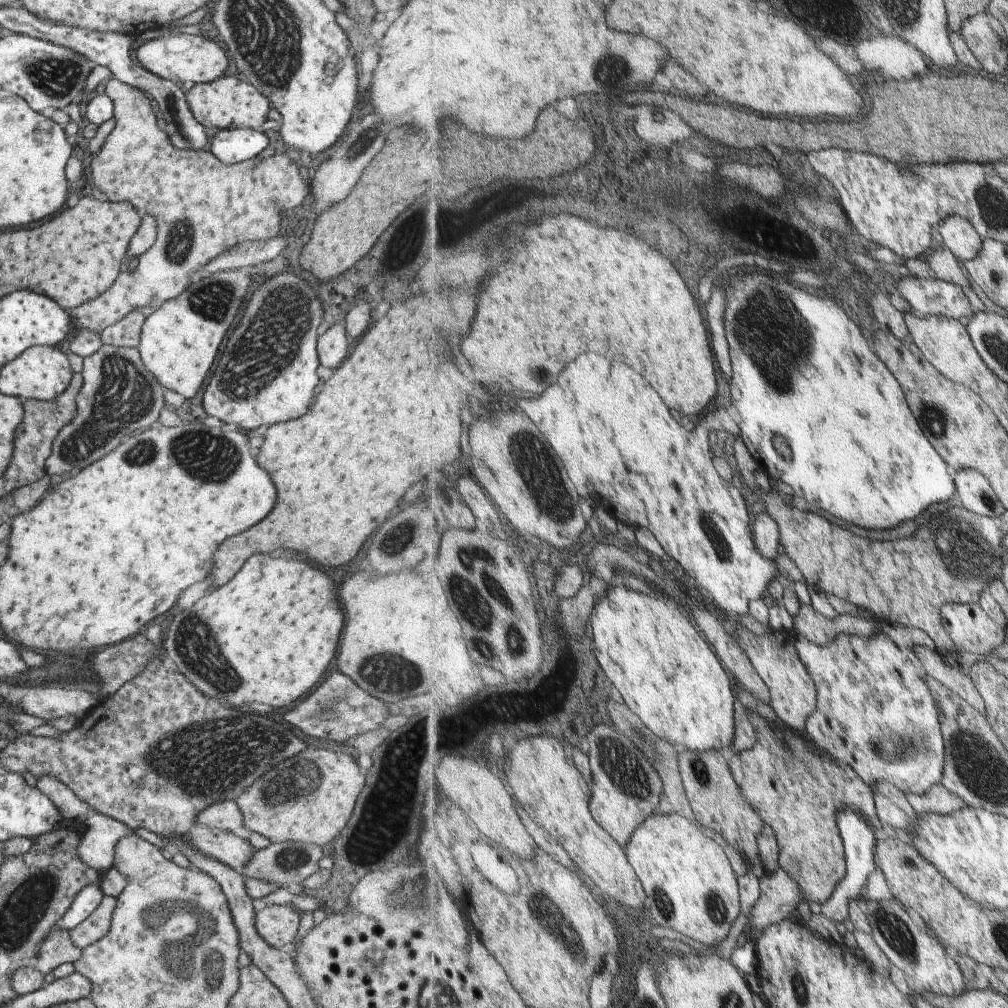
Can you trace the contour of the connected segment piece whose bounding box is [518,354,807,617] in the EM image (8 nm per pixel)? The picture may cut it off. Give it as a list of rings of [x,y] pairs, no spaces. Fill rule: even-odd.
[[[585,354],[575,360],[575,364],[559,376],[559,382],[539,398],[518,398],[518,401],[521,402],[518,407],[536,428],[541,428],[547,440],[555,444],[555,450],[565,462],[581,496],[591,496],[601,504],[609,504],[609,510],[615,512],[619,520],[643,526],[655,534],[665,552],[686,568],[697,583],[713,595],[714,604],[731,617],[749,614],[749,602],[766,596],[770,585],[780,577],[785,584],[801,582],[807,585],[806,576],[789,555],[783,554],[773,560],[762,555],[756,540],[753,540],[751,516],[741,490],[717,473],[713,452],[709,452],[711,426],[719,424],[719,430],[733,430],[735,438],[739,435],[736,420],[729,416],[726,408],[717,408],[711,414],[710,418],[717,422],[710,420],[710,424],[701,424],[695,432],[683,432],[685,428],[673,418],[673,414],[669,414],[663,398],[641,374],[621,360],[617,362],[599,354]],[[703,476],[707,482],[697,484]]]

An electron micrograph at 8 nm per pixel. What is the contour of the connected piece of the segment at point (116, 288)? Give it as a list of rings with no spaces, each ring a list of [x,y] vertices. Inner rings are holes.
[[[111,77],[105,84],[104,94],[111,99],[115,126],[92,154],[89,178],[97,186],[97,190],[101,190],[107,196],[107,200],[127,200],[137,212],[155,216],[153,220],[157,236],[153,246],[138,256],[137,266],[132,273],[121,273],[123,276],[117,276],[101,296],[96,296],[68,311],[72,320],[70,340],[77,329],[86,328],[101,332],[106,326],[122,319],[128,312],[141,309],[149,314],[167,299],[175,298],[194,282],[192,276],[194,270],[199,268],[199,258],[209,260],[230,246],[242,242],[269,240],[277,236],[284,228],[286,219],[283,217],[289,216],[295,210],[299,211],[306,202],[309,187],[299,175],[295,165],[296,159],[288,154],[253,157],[240,163],[226,165],[219,162],[210,151],[193,147],[174,147],[167,135],[155,125],[158,113],[153,102],[140,90]]]

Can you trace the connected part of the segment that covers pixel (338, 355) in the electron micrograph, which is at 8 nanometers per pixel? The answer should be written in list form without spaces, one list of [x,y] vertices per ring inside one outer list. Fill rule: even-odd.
[[[343,322],[335,323],[327,330],[325,329],[325,332],[317,340],[317,356],[319,356],[321,366],[335,368],[339,364],[339,360],[345,358],[349,340]]]

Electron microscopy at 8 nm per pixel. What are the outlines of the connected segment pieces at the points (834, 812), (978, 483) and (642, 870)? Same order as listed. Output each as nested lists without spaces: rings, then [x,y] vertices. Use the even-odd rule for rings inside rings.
[[[746,708],[749,720],[757,732],[757,746],[733,755],[729,764],[746,799],[762,817],[763,822],[769,824],[775,831],[780,846],[780,866],[798,882],[803,891],[804,897],[798,910],[802,921],[806,923],[814,915],[809,904],[811,902],[825,904],[848,873],[846,848],[838,825],[840,811],[849,808],[860,813],[874,828],[878,838],[884,832],[882,830],[884,826],[877,814],[877,806],[873,803],[873,790],[870,784],[867,784],[854,768],[846,762],[835,759],[829,752],[822,755],[804,731],[796,731],[793,727],[776,723],[776,720],[771,720],[768,716]]]
[[[963,469],[955,476],[956,492],[962,506],[981,516],[1003,516],[1007,510],[990,480],[978,470]]]
[[[655,812],[636,828],[625,849],[648,894],[646,911],[651,921],[715,948],[741,916],[741,894],[723,846],[699,826],[681,814]]]

